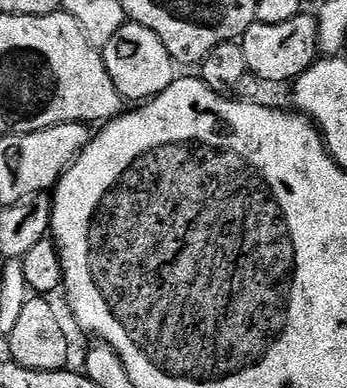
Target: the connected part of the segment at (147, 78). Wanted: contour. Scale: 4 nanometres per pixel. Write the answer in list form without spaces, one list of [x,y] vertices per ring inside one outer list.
[[[130,21],[124,23],[121,29],[117,29],[109,45],[101,48],[101,54],[105,61],[105,69],[109,77],[113,77],[113,85],[117,85],[124,100],[154,100],[154,95],[169,90],[171,82],[175,79],[177,64],[169,57],[169,49],[165,49],[165,45],[161,45],[161,37],[157,37],[153,29],[145,29],[145,25],[137,25]]]

